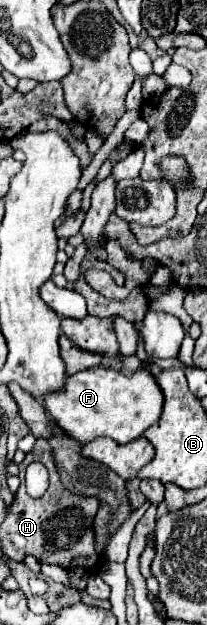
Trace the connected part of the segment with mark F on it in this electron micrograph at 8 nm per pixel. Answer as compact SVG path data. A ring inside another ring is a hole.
M87 368L67 378L67 390L63 390L63 394L49 394L45 408L61 430L83 444L97 436L109 436L119 444L127 444L143 436L143 432L161 418L163 400L155 376L145 368L129 376L113 368L105 368L103 374L95 368Z

